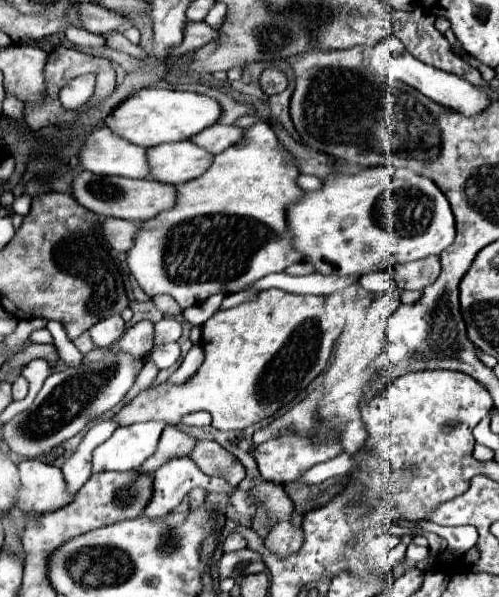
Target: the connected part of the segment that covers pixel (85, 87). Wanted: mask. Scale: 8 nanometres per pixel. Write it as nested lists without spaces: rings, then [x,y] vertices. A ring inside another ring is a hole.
[[[83,75],[83,77],[67,83],[67,87],[61,89],[59,99],[61,99],[63,107],[79,109],[81,105],[85,105],[91,99],[93,87],[95,87],[95,77],[93,75]]]

